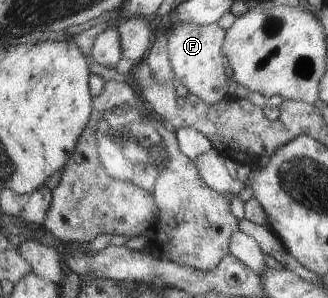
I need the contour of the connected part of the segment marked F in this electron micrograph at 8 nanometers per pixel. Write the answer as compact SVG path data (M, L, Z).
M186 22L167 31L167 54L175 81L179 81L191 94L207 104L223 100L228 92L228 76L222 56L222 42L225 42L226 32L217 23L198 25Z

